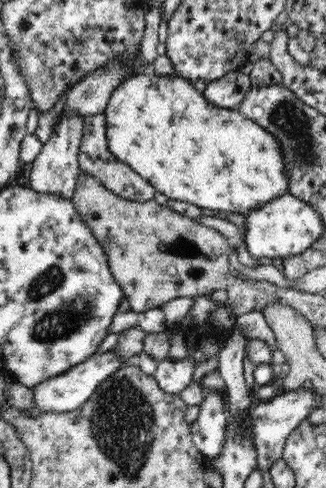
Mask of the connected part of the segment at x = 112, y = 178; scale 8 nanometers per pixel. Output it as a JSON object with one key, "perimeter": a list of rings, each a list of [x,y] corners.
{"perimeter":[[[104,113],[83,117],[83,123],[84,134],[82,134],[82,140],[80,140],[79,154],[81,173],[98,179],[110,192],[120,198],[135,200],[136,202],[154,199],[154,193],[157,191],[154,186],[144,180],[135,170],[132,170],[128,164],[120,162],[110,152],[106,138],[106,116],[104,116]]]}

